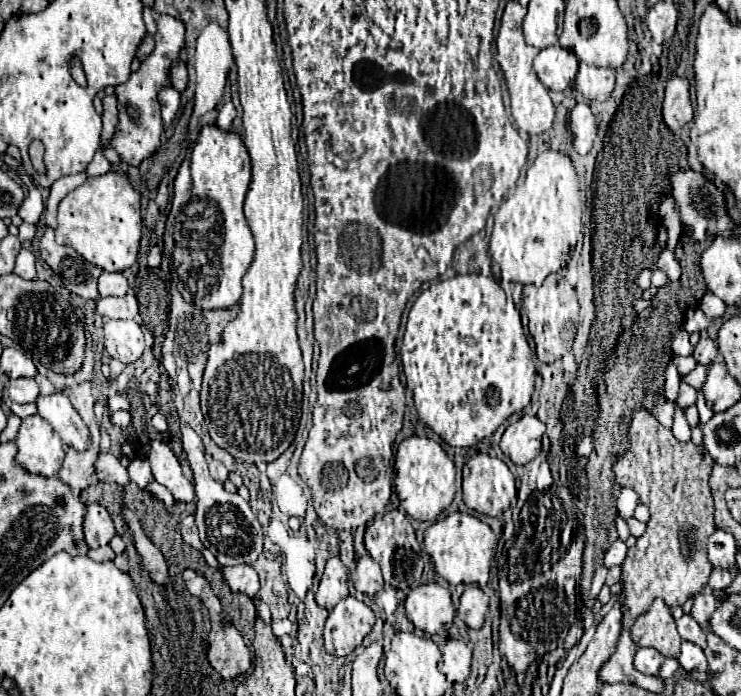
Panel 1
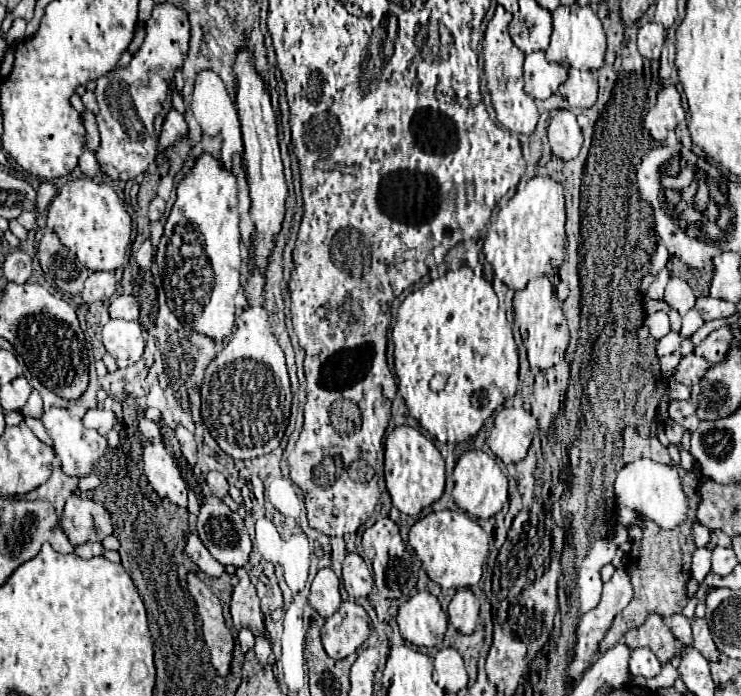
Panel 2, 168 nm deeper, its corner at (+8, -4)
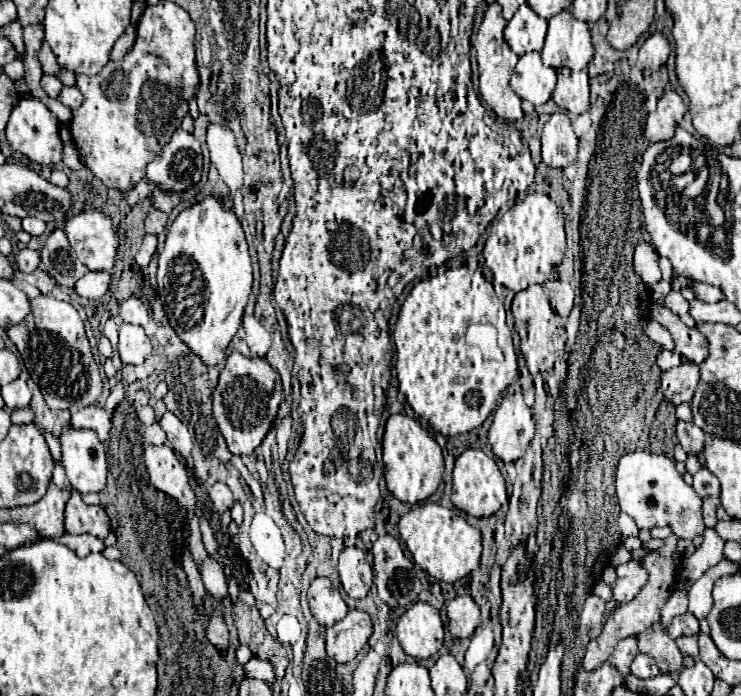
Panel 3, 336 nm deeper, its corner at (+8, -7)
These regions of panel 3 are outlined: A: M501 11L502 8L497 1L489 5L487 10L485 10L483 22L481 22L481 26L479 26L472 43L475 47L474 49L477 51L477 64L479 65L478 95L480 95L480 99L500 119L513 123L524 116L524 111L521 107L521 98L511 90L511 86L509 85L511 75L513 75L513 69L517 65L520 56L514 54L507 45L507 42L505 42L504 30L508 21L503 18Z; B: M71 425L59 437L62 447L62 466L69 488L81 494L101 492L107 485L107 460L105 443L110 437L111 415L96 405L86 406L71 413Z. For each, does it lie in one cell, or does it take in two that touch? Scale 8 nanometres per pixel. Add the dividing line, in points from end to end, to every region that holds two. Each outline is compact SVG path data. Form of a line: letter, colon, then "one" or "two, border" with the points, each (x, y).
A: one
B: two, border (70, 427), (91, 429), (104, 444)

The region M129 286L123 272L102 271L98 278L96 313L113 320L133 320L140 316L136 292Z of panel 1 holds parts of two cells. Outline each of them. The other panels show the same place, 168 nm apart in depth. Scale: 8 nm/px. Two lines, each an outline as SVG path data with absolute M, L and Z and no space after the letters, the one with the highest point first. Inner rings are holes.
M102 271L98 278L98 298L113 296L123 297L130 290L123 272Z
M128 290L123 297L98 298L96 313L104 319L133 320L140 316L140 306L135 290Z

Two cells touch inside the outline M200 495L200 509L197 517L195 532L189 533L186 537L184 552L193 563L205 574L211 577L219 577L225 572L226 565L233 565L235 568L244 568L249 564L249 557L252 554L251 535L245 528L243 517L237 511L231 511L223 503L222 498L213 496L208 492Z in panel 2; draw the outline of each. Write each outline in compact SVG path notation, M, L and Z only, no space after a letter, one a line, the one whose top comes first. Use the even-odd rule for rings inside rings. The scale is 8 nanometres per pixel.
M208 492L206 495L200 495L200 509L197 517L197 525L195 525L195 534L205 545L209 554L216 559L221 565L233 565L235 568L244 568L249 564L249 557L252 554L251 535L245 528L243 517L237 511L231 511L229 507L223 503L222 498L213 496Z
M189 533L185 537L185 540L184 552L202 572L205 572L205 574L211 577L219 577L225 572L225 566L211 557L209 550L201 543L197 534Z

